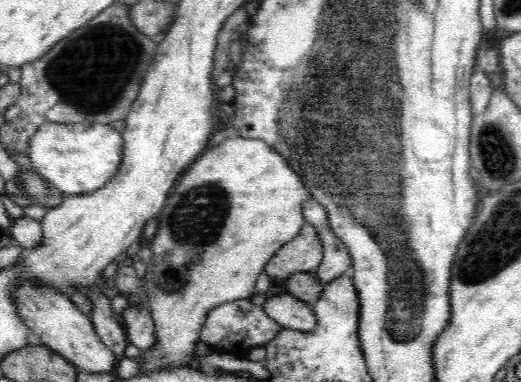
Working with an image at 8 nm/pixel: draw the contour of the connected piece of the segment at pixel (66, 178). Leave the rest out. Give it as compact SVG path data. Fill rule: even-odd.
M44 121L27 145L27 155L35 169L64 195L85 194L103 186L114 174L122 160L121 133L110 124Z

